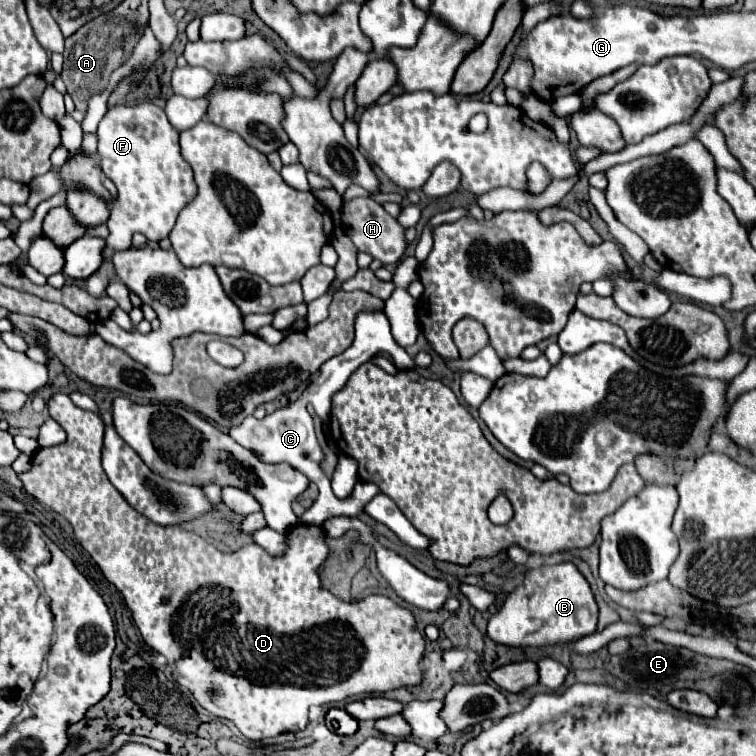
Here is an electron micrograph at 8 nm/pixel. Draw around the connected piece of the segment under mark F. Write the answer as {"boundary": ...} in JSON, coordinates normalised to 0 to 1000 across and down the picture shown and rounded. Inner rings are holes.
{"boundary":[[[188,135],[175,140],[156,138],[146,143],[135,156],[127,177],[130,177],[130,204],[135,209],[135,225],[156,249],[156,265],[148,272],[143,288],[146,312],[140,315],[140,323],[151,331],[172,328],[172,317],[177,307],[190,310],[198,320],[206,323],[222,315],[228,299],[233,296],[238,275],[249,272],[249,267],[259,262],[259,241],[254,235],[254,222],[238,204],[235,172],[222,161],[214,143],[209,143],[201,135]]]}

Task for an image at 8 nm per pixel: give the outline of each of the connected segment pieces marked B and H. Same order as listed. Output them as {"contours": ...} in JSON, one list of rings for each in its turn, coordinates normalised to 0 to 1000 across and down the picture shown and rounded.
{"contours":[[[[757,743],[701,754],[693,770],[677,780],[667,799],[646,820],[646,841],[669,854],[733,854],[754,852],[788,836],[791,802],[775,765]]],[[[468,262],[458,272],[452,272],[452,299],[476,333],[489,336],[505,349],[526,349],[540,328],[537,304],[492,262]]]]}

